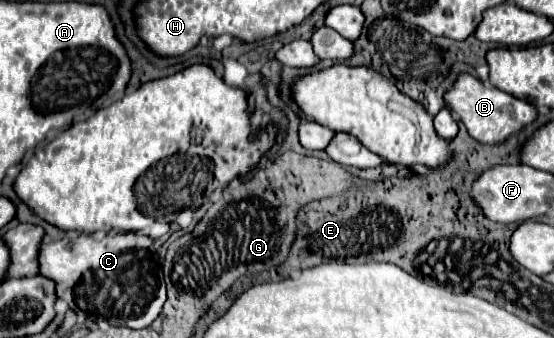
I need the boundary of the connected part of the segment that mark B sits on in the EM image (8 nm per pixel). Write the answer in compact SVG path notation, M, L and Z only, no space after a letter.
M460 75L454 87L444 95L444 99L460 115L470 137L474 137L478 143L484 143L484 145L498 145L506 141L510 135L520 133L526 125L534 123L538 117L536 107L532 107L530 103L516 99L488 83L482 83L472 75Z

